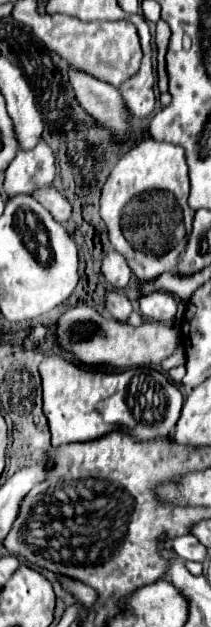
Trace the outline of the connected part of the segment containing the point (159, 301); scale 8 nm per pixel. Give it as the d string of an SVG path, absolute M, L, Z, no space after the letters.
M154 292L148 296L140 298L140 312L146 318L158 320L158 322L166 322L166 324L174 324L174 316L176 316L176 300L172 294L164 294L164 292Z

